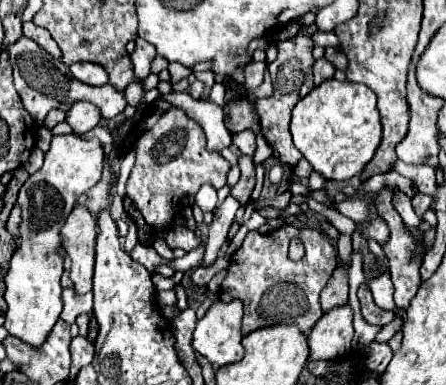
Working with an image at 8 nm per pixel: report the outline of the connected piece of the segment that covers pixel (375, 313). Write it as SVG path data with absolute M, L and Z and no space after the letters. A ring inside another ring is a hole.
M358 289L358 299L360 299L360 305L362 305L362 315L364 315L364 319L366 319L368 323L372 323L372 325L386 325L386 323L390 323L390 321L396 317L394 311L384 311L384 309L380 309L380 307L372 301L370 291Z

